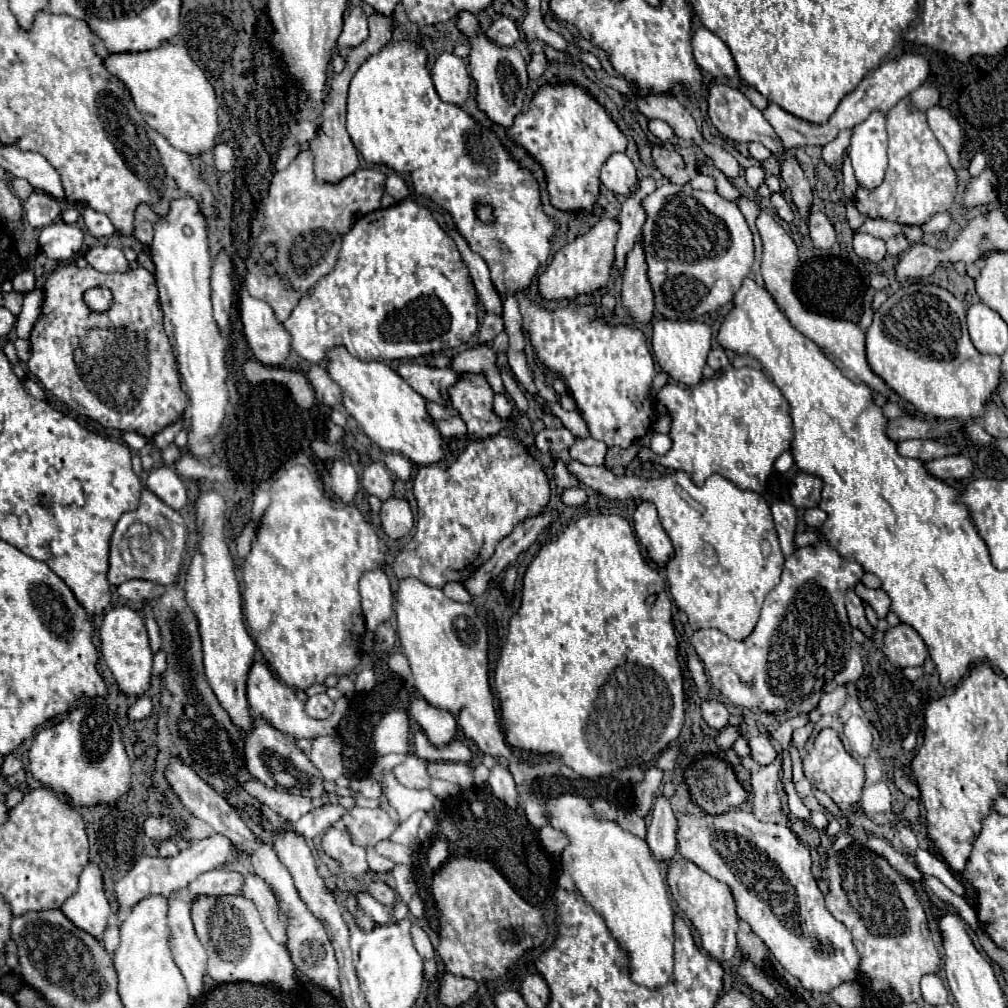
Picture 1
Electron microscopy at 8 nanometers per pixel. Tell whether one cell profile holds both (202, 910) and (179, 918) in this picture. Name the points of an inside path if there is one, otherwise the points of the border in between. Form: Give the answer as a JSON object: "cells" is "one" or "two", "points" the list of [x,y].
{"cells":"two","points":[[191,903],[194,930],[208,955],[206,977]]}

